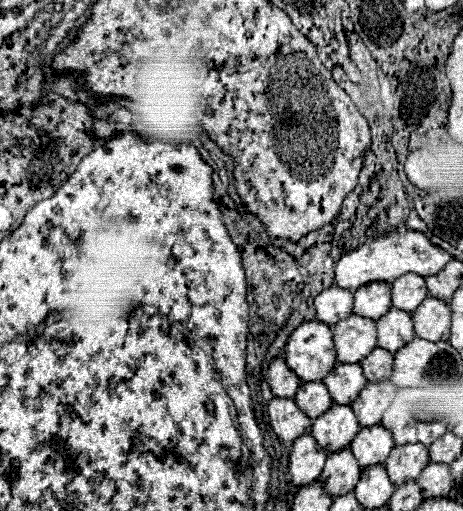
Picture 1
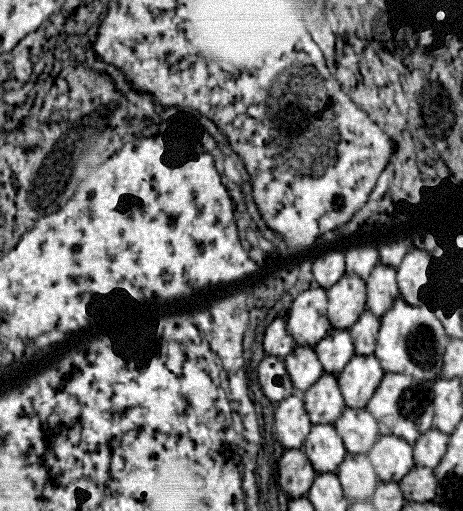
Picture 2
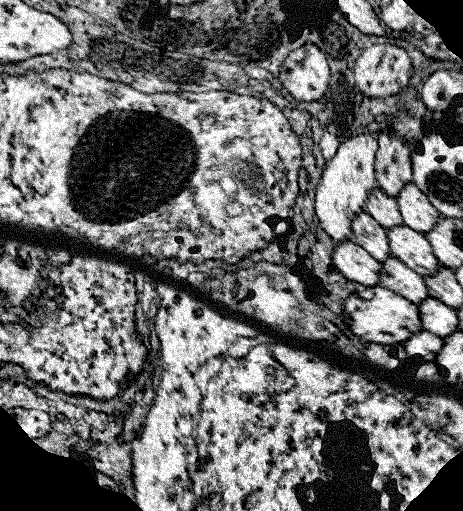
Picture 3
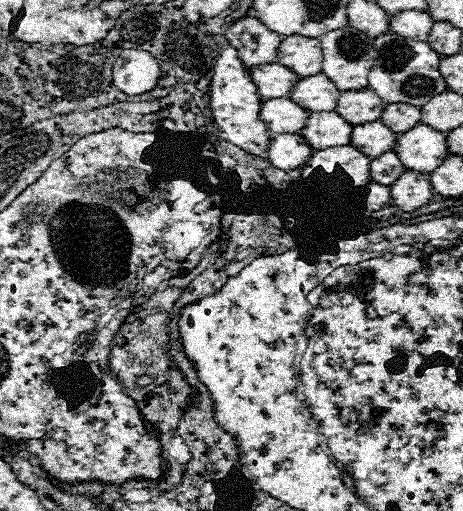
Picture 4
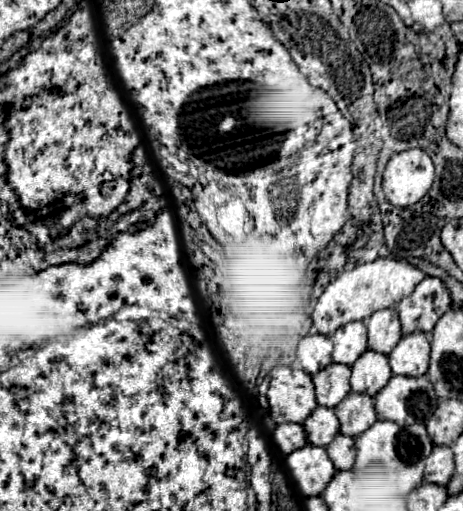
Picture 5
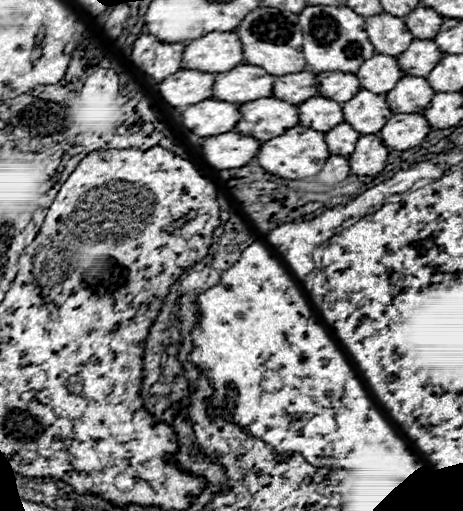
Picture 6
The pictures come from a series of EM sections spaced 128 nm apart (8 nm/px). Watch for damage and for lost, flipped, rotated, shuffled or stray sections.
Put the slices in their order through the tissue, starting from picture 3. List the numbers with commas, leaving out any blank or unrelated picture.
3, 5, 4, 6, 1, 2

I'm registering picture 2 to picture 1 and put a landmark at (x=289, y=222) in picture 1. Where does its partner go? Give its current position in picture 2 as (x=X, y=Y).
(x=294, y=235)

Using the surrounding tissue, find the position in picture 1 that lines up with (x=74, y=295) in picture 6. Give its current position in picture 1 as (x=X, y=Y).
(x=256, y=85)

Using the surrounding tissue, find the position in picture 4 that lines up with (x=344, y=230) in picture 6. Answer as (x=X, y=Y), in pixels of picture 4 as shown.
(x=353, y=256)

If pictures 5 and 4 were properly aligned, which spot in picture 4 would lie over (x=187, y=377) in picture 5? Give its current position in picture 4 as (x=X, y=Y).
(x=362, y=324)

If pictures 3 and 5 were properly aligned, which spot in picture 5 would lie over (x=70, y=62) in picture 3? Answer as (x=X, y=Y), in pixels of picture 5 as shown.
(x=276, y=30)

